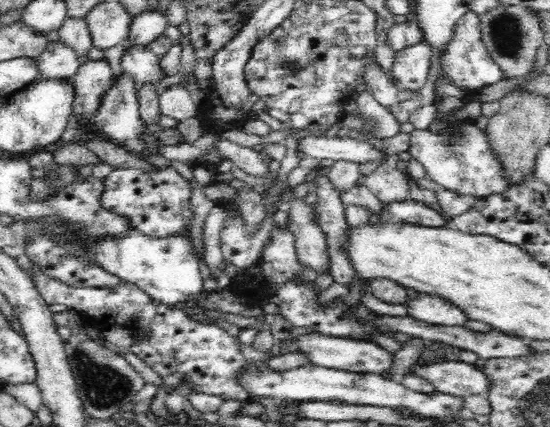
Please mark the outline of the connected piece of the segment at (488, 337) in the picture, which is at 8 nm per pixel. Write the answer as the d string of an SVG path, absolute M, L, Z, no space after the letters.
M366 307L359 309L359 318L361 322L369 322L372 324L375 322L379 328L385 330L392 328L393 330L400 330L401 333L405 335L411 335L411 337L420 337L421 339L428 340L432 342L441 342L447 345L452 345L461 350L471 351L478 355L479 358L487 359L497 359L503 358L506 359L517 359L517 357L523 357L525 354L533 353L533 349L529 348L527 344L523 343L521 338L517 336L509 336L505 333L497 333L494 329L493 331L487 331L485 333L480 331L473 331L465 328L465 326L442 326L442 325L433 325L425 324L422 321L415 320L413 317L407 315L402 317L393 317L391 315L384 315L381 317L372 317L372 313L368 311Z

